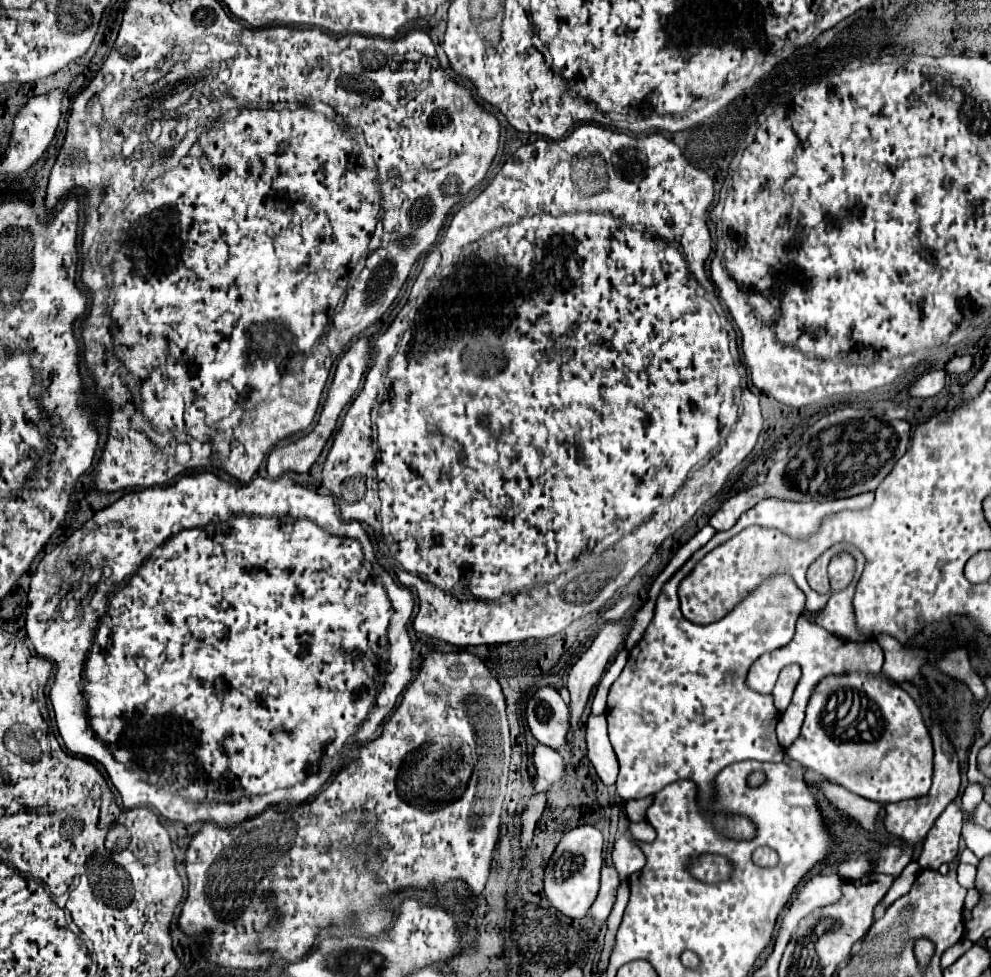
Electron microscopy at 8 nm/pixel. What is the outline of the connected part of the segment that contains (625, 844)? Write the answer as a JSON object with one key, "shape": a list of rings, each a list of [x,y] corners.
{"shape":[[[627,831],[617,843],[615,843],[615,849],[613,849],[613,867],[615,871],[619,873],[619,879],[627,879],[631,873],[643,869],[645,865],[645,855],[643,851],[635,845],[631,833]]]}

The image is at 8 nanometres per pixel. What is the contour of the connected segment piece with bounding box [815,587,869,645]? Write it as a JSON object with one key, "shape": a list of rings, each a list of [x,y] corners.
{"shape":[[[847,587],[839,593],[833,593],[829,603],[817,613],[815,623],[839,639],[861,645],[869,639],[857,631],[855,613],[853,613],[853,605],[851,605],[853,593],[855,593],[855,587]]]}

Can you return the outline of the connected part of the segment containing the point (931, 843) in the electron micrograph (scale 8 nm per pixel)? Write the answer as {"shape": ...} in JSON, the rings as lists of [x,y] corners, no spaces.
{"shape":[[[957,801],[941,813],[941,819],[933,823],[929,835],[925,837],[923,851],[919,857],[921,869],[939,869],[941,863],[951,863],[957,857],[957,847],[961,839],[963,813]]]}

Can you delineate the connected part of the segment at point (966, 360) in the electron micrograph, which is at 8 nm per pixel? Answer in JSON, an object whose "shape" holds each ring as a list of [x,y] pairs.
{"shape":[[[953,357],[947,365],[945,365],[945,371],[947,373],[955,373],[955,375],[963,375],[963,373],[967,373],[969,369],[971,369],[971,365],[973,365],[973,357]]]}

